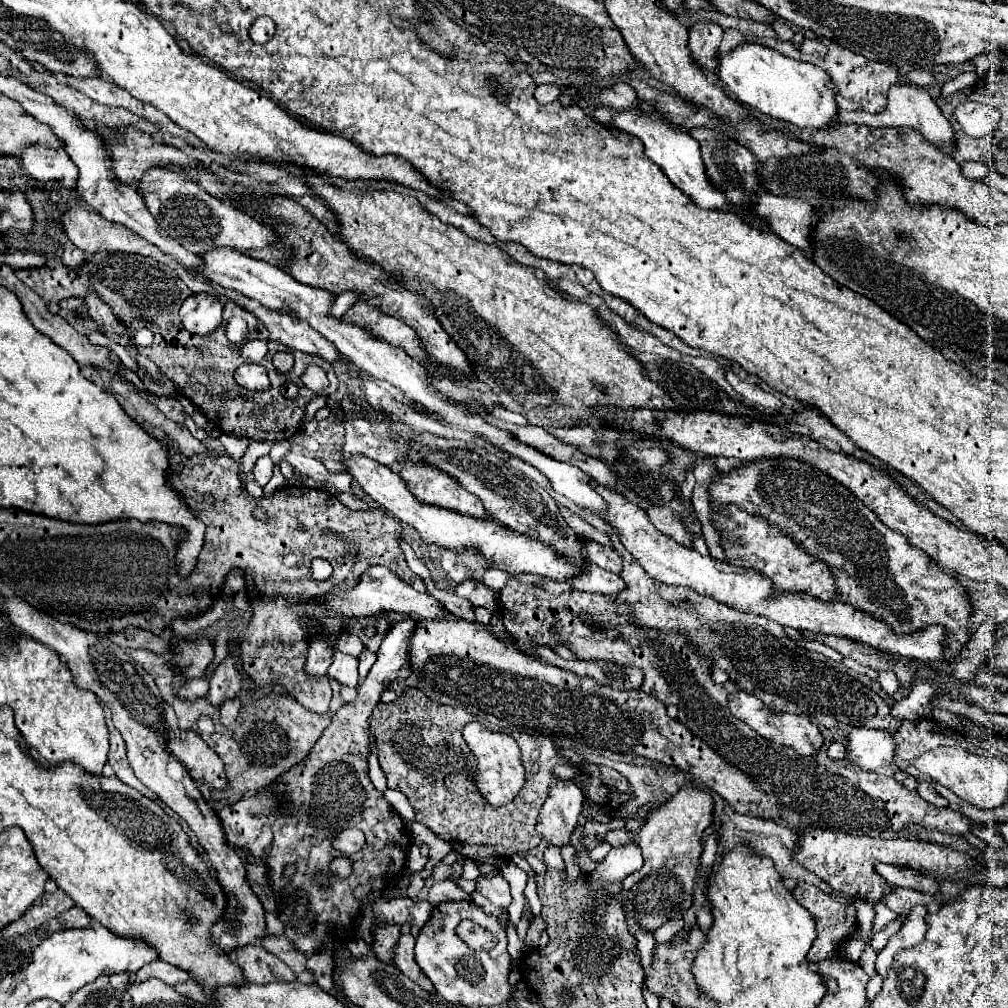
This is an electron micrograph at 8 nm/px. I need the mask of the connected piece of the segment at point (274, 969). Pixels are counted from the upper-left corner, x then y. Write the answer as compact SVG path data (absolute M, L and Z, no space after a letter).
M246 944L228 952L228 958L238 964L248 982L268 984L268 982L294 982L294 972L276 956L266 952L260 944Z

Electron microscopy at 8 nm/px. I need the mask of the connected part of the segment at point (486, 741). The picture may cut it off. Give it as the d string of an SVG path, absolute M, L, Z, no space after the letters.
M480 722L466 724L464 730L462 730L462 736L464 736L472 756L476 758L476 772L474 772L472 782L476 784L478 792L492 806L508 804L520 792L520 788L524 786L524 768L520 764L520 748L518 748L516 740L512 736L508 736L508 734L490 732Z

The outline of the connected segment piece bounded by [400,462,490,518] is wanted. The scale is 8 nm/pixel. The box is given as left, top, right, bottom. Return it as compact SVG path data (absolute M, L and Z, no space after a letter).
M406 462L402 464L400 476L410 488L410 492L414 492L414 496L418 496L418 500L422 502L444 506L444 508L450 508L454 512L462 512L474 518L490 518L482 502L474 494L466 492L448 474L436 468L430 468L428 464Z

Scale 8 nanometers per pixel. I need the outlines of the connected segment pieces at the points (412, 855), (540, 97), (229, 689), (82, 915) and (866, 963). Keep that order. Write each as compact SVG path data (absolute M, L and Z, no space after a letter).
M412 844L410 846L406 861L408 869L414 872L420 871L425 867L428 861L429 857L425 858L424 856L422 856L420 853L420 849L417 847L416 844Z
M542 84L542 86L538 86L538 88L536 88L534 96L536 96L536 100L538 100L538 102L556 102L556 100L558 100L558 96L560 96L560 90L558 90L556 86Z
M226 656L210 678L210 692L206 698L212 706L222 706L224 700L236 698L240 690L242 690L242 680L234 666L234 656Z
M74 906L74 908L70 908L68 912L60 914L58 920L64 924L64 928L86 928L86 926L90 926L90 922L92 922L90 916L88 916L80 906Z
M870 940L866 942L866 948L862 950L862 954L860 954L860 960L858 960L858 964L868 972L868 976L872 976L874 974L874 962L876 962L876 952L874 952L874 948L870 946Z

